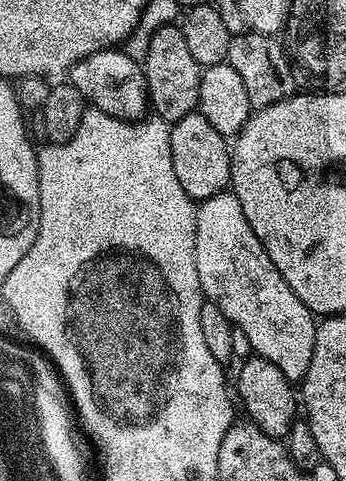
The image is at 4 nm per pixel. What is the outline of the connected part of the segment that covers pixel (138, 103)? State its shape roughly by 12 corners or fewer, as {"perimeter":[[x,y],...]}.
{"perimeter":[[120,48],[69,69],[96,111],[130,121],[146,114],[144,68]]}

